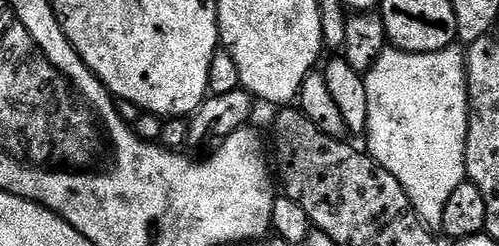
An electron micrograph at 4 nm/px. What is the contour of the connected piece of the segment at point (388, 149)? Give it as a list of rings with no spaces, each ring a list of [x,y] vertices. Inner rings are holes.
[[[452,44],[441,52],[410,54],[388,48],[366,74],[369,96],[369,120],[365,135],[366,153],[385,172],[397,176],[397,184],[405,188],[419,219],[428,228],[442,227],[442,216],[449,198],[467,178],[467,60],[464,51]]]

